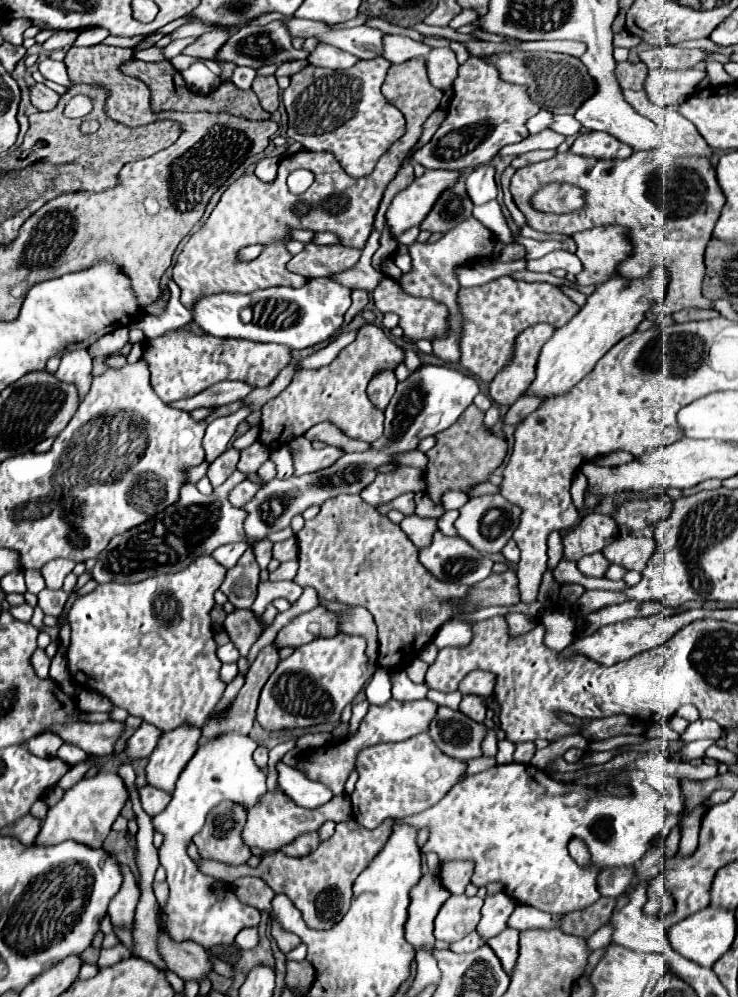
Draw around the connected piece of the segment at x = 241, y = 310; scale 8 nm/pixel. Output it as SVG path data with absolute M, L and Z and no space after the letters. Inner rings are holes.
M315 278L307 280L301 288L275 286L251 294L213 294L201 298L191 314L207 334L217 338L245 338L253 342L283 344L289 350L303 350L337 332L349 306L351 290L331 278Z

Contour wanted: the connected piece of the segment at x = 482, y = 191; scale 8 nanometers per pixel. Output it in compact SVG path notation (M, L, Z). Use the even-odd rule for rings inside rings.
M485 164L481 168L475 168L475 172L467 178L467 194L473 204L485 204L489 200L495 200L499 194L499 186L495 182L495 166Z

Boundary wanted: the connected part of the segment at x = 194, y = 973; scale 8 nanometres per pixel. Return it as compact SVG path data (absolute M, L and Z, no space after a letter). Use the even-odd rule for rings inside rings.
M159 930L157 948L167 968L173 970L183 980L189 980L189 978L199 980L207 976L207 972L211 970L211 962L207 960L205 948L201 948L199 944L193 944L193 940L185 940L177 944L169 940L169 936L165 936L165 930Z

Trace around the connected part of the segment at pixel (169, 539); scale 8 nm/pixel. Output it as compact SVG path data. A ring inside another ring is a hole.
M233 472L227 482L211 496L201 494L193 484L185 484L181 488L181 496L175 504L171 504L165 512L153 516L145 524L131 528L109 542L109 548L99 554L95 568L91 570L93 580L99 584L105 582L139 582L157 574L171 574L187 568L199 556L211 554L221 544L243 542L243 522L247 512L243 508L233 508L227 502L227 494L239 484L247 480L247 474ZM157 566L157 568L153 568Z

